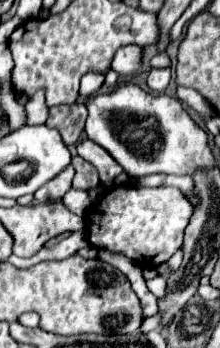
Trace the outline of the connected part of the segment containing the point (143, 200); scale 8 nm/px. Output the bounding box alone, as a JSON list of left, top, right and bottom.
[86,186,192,268]

